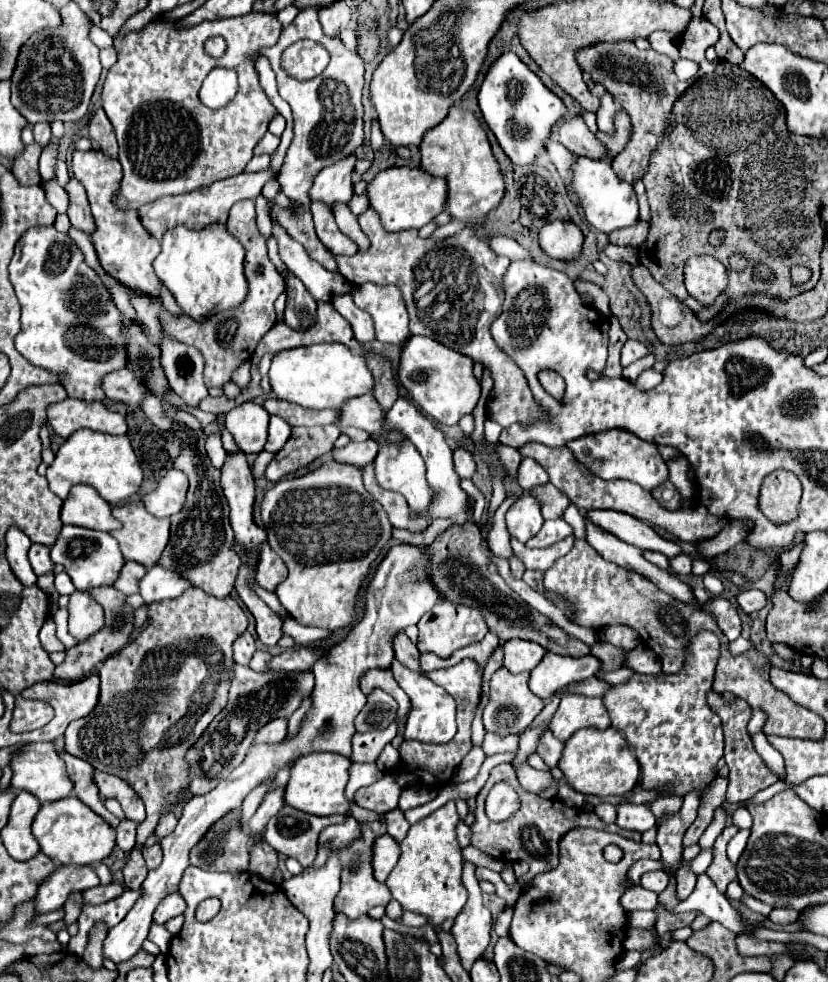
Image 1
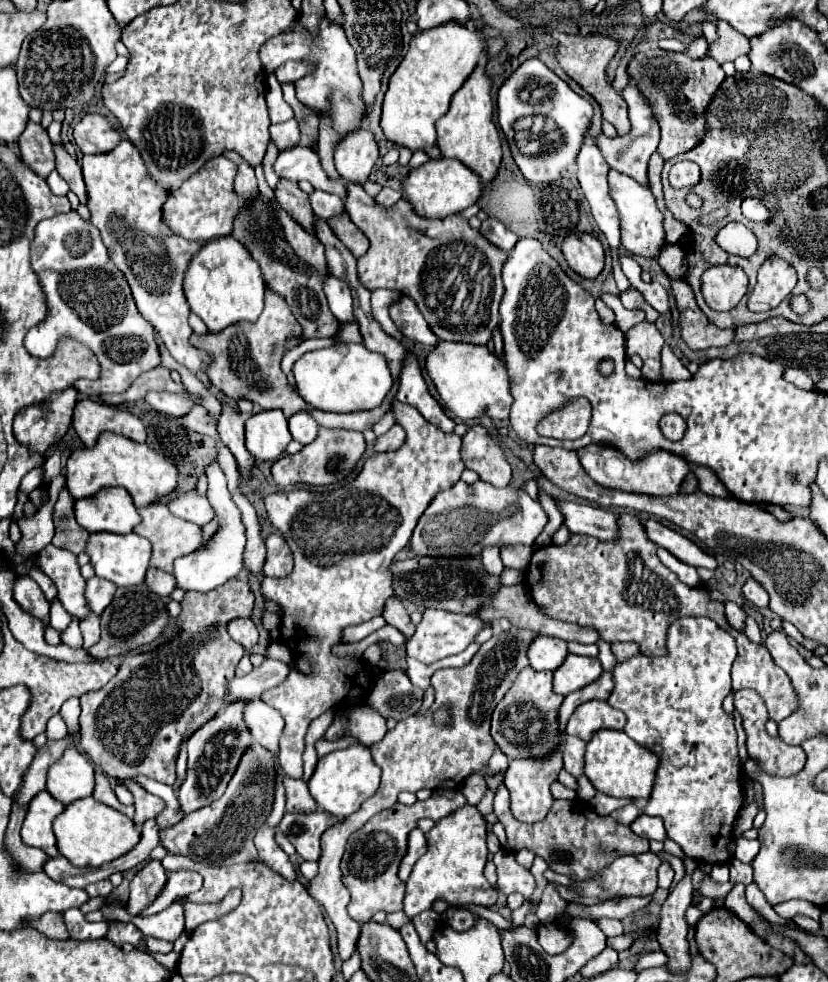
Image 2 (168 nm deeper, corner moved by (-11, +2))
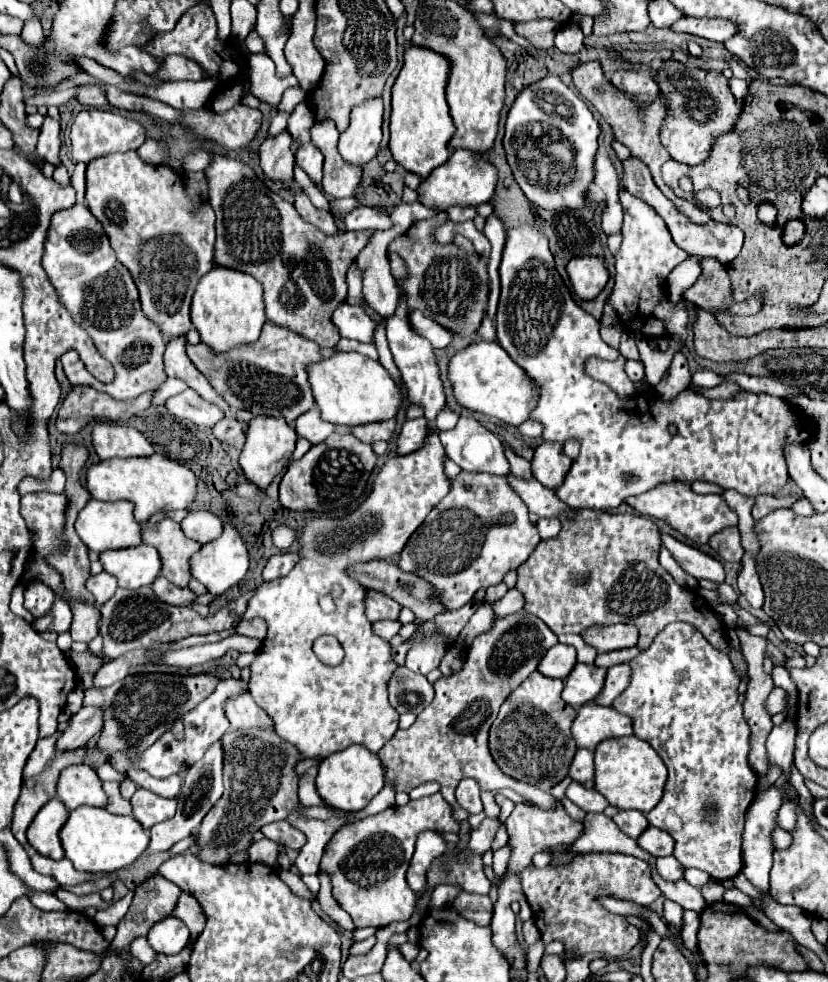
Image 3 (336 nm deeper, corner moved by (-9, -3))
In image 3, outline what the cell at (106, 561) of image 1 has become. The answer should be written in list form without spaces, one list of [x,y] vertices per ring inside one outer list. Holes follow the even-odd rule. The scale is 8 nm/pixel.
[[[139,544],[121,550],[105,550],[99,554],[103,570],[113,574],[119,588],[137,590],[141,586],[151,586],[161,570],[159,554],[149,544]]]

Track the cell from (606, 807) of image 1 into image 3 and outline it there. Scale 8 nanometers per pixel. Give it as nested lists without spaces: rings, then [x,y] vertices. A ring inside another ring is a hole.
[[[619,810],[615,816],[613,816],[613,822],[619,826],[619,830],[623,834],[627,834],[629,838],[637,838],[639,832],[643,832],[649,822],[645,820],[645,814],[639,812],[639,810]]]

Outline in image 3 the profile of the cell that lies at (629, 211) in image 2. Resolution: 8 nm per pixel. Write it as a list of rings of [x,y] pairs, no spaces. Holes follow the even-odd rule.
[[[627,190],[619,192],[619,200],[625,212],[625,220],[623,220],[623,244],[615,254],[617,276],[611,304],[627,330],[637,330],[647,338],[677,336],[685,340],[687,312],[681,302],[677,306],[669,302],[665,288],[659,280],[667,278],[669,272],[687,258],[687,254],[673,242],[667,224],[653,208],[649,208],[649,204],[645,204],[637,196],[631,196]]]

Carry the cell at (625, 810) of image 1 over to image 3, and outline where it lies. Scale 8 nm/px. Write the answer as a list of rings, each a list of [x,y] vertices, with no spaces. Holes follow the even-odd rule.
[[[649,826],[641,832],[641,836],[637,838],[637,844],[643,850],[651,852],[655,858],[673,854],[673,838],[665,830],[659,830],[659,828],[653,828],[653,826]]]

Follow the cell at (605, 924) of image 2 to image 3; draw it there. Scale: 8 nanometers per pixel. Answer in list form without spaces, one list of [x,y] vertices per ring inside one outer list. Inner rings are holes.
[[[593,852],[579,854],[573,858],[571,864],[561,868],[547,866],[539,870],[535,866],[529,866],[519,872],[519,880],[545,944],[551,940],[561,940],[565,944],[565,950],[577,950],[581,954],[601,952],[607,958],[625,956],[640,942],[640,929],[625,924],[615,914],[603,910],[597,904],[597,896],[613,896],[637,904],[653,904],[661,896],[661,890],[653,880],[649,864],[627,854]]]

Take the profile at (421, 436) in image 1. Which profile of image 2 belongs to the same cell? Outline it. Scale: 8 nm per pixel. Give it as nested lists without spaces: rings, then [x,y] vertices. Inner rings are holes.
[[[407,351],[407,359],[405,359],[403,367],[401,367],[399,381],[401,381],[401,385],[399,385],[397,399],[401,403],[407,403],[407,405],[415,407],[429,423],[437,425],[445,433],[453,431],[455,421],[449,415],[445,415],[439,401],[429,393],[429,387],[425,383],[421,365],[417,361],[417,355],[411,353],[411,351]]]

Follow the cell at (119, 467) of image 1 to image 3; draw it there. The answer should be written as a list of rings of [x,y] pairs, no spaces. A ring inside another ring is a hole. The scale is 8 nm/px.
[[[161,454],[141,458],[109,458],[87,468],[87,490],[95,500],[129,500],[135,504],[135,520],[145,522],[157,512],[187,508],[195,500],[195,474]]]

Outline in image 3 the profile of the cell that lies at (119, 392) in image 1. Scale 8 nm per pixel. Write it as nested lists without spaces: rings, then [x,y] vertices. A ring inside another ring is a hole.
[[[191,388],[181,392],[179,396],[169,398],[165,402],[165,408],[179,422],[189,422],[189,424],[197,426],[199,430],[209,430],[209,428],[213,428],[215,422],[219,422],[223,418],[223,412],[215,404],[201,400],[201,396],[197,392],[193,392]]]

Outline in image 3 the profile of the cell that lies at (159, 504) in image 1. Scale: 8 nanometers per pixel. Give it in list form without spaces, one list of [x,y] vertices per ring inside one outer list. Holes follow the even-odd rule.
[[[195,510],[195,512],[189,512],[181,520],[181,528],[183,528],[185,536],[205,544],[209,540],[215,540],[221,534],[221,520],[213,512]]]

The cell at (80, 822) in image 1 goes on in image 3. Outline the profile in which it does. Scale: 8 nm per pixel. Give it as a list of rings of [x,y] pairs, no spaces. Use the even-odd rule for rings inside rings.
[[[79,806],[69,812],[65,826],[59,832],[65,858],[73,862],[73,866],[81,872],[117,872],[129,864],[133,864],[147,848],[149,834],[137,824],[133,816],[115,816],[103,808]]]

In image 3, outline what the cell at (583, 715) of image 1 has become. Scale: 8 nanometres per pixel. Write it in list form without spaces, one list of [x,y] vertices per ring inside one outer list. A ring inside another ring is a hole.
[[[587,702],[579,708],[577,718],[571,726],[571,734],[577,742],[577,748],[595,750],[601,740],[619,738],[633,734],[631,718],[617,712],[613,706],[599,706]]]

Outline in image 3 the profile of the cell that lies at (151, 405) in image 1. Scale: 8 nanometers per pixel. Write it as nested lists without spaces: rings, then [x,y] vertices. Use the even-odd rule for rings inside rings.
[[[223,418],[217,422],[215,428],[211,428],[211,434],[221,440],[221,442],[229,442],[233,438],[237,438],[241,432],[243,432],[245,424],[239,422],[239,420],[229,420],[229,418]]]

